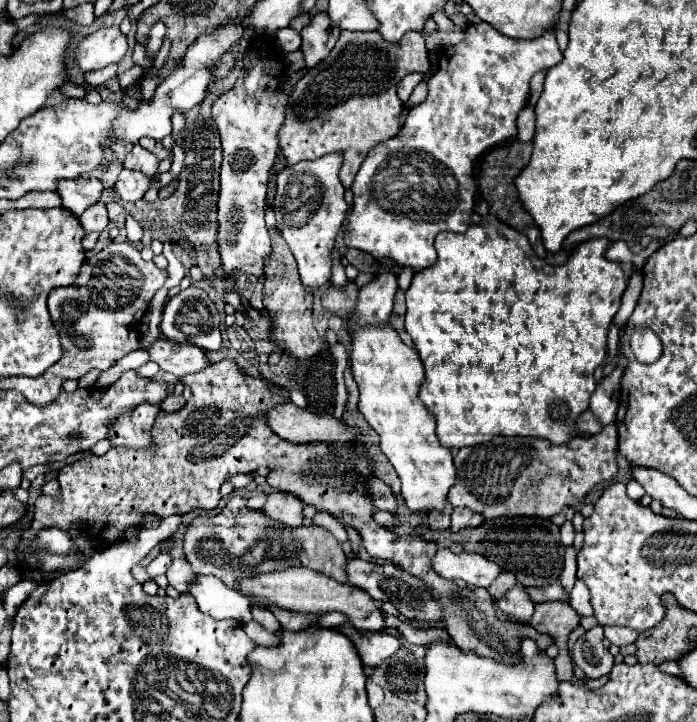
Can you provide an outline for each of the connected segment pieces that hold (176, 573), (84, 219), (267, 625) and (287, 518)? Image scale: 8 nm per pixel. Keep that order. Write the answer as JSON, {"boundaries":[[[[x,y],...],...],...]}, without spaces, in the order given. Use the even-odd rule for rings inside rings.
{"boundaries":[[[[174,559],[170,569],[166,571],[166,577],[170,587],[178,589],[180,593],[188,593],[190,585],[194,583],[192,579],[196,579],[196,573],[190,569],[190,563],[186,559]]],[[[94,203],[92,207],[88,207],[88,211],[84,211],[84,215],[80,215],[80,223],[86,231],[104,231],[108,227],[108,213],[106,213],[106,205],[104,203]]],[[[254,605],[252,607],[252,613],[254,613],[254,621],[258,621],[266,631],[270,631],[270,633],[280,633],[282,631],[282,627],[280,627],[280,623],[278,623],[278,619],[266,609],[266,607],[260,607],[260,605]]],[[[270,493],[262,507],[262,513],[288,527],[302,525],[302,501],[288,493]]]]}

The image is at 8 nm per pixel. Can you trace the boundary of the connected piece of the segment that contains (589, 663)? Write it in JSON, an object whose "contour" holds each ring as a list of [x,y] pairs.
{"contour":[[[594,625],[574,645],[574,663],[590,679],[598,679],[602,675],[608,675],[614,665],[614,657],[608,649],[604,649],[602,639],[604,639],[602,625]]]}

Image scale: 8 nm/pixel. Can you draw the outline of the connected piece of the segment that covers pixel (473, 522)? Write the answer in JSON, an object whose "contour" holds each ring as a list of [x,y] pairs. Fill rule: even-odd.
{"contour":[[[454,507],[452,509],[452,527],[450,531],[462,531],[466,527],[478,527],[484,521],[482,515],[476,515],[468,507]]]}

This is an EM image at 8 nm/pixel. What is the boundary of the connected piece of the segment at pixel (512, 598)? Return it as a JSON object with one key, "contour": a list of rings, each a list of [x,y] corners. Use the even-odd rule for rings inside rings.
{"contour":[[[516,585],[512,591],[508,591],[508,595],[504,599],[500,599],[500,603],[496,603],[496,605],[506,615],[510,615],[510,619],[516,623],[530,623],[532,613],[534,613],[534,603],[526,595],[522,585]]]}

